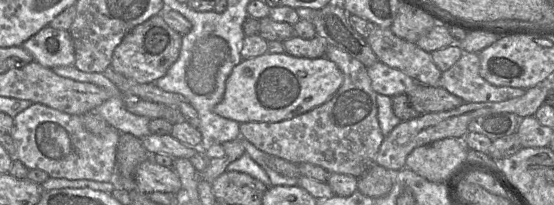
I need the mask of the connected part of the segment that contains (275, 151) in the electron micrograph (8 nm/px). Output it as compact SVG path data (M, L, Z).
M328 46L325 57L334 62L343 74L343 82L336 93L324 104L280 122L246 122L240 124L241 137L269 156L287 160L296 165L310 163L320 166L329 174L361 177L375 163L384 139L377 118L377 93L372 89L367 67L336 47Z

